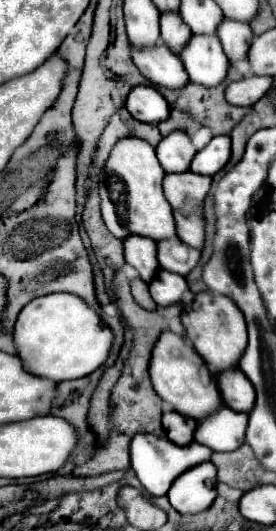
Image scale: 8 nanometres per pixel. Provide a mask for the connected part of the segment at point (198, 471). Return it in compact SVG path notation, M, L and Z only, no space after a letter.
M202 462L176 478L168 490L170 504L180 514L198 514L206 510L216 498L216 468L212 462Z

